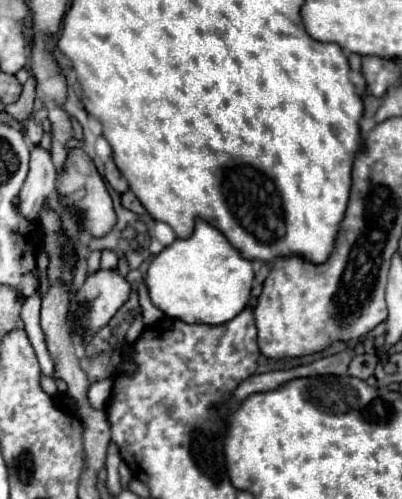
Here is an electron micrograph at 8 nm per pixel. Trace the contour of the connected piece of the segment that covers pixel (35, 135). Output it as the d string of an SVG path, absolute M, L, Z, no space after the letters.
M33 115L33 117L31 117L29 121L27 121L27 141L29 141L31 145L39 145L41 137L43 137L43 127L41 127L41 119Z

